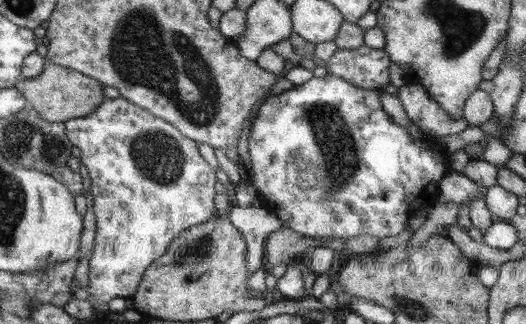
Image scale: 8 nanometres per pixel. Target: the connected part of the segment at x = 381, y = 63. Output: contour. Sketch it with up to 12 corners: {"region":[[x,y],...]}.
{"region":[[337,49],[329,75],[361,89],[385,91],[390,59],[384,49]]}

